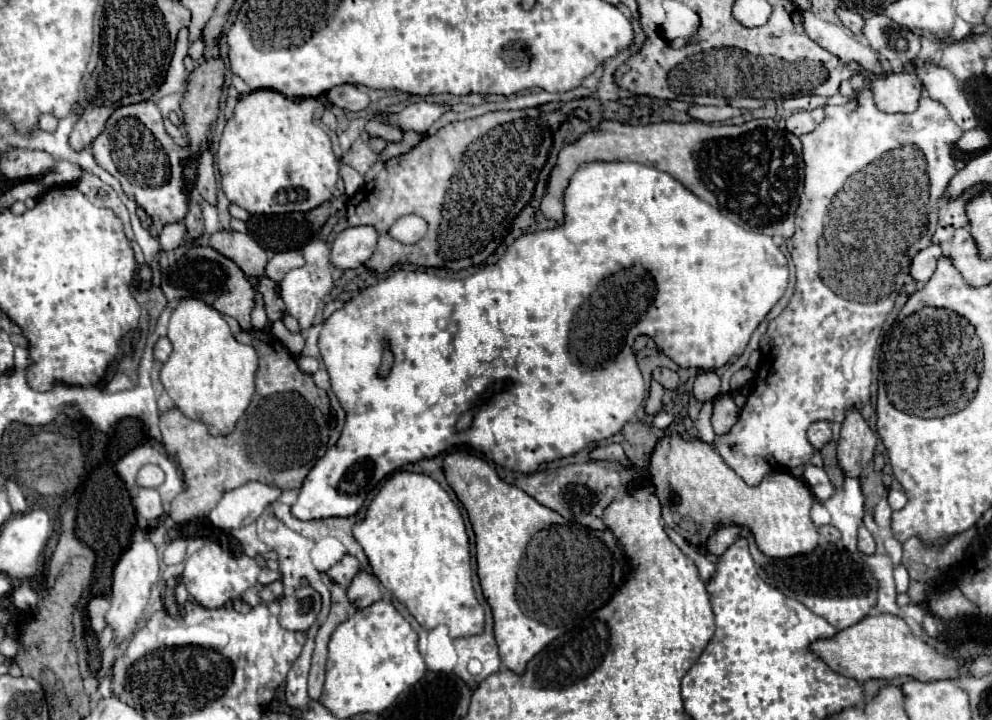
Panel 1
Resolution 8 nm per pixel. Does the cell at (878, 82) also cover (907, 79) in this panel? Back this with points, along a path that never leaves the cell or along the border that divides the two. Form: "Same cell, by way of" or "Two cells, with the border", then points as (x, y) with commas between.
Same cell, by way of (880, 85)

